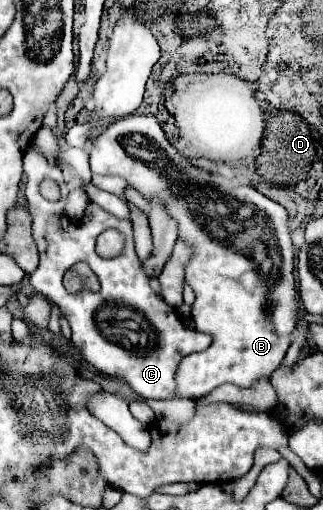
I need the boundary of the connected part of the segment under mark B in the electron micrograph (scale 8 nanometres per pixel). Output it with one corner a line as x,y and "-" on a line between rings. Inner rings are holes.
131,115
109,125
92,141
91,169
99,175
123,177
147,201
157,199
163,203
165,211
177,221
179,239
191,245
191,257
185,267
185,281
193,287
197,297
191,317
199,331
213,335
213,343
209,349
191,353
179,363
175,399
201,399
223,383
251,387
259,377
269,377
291,345
299,309
293,275
295,249
289,237
287,211
249,185
233,187
223,175
191,165
191,161
169,143
159,121
151,115

